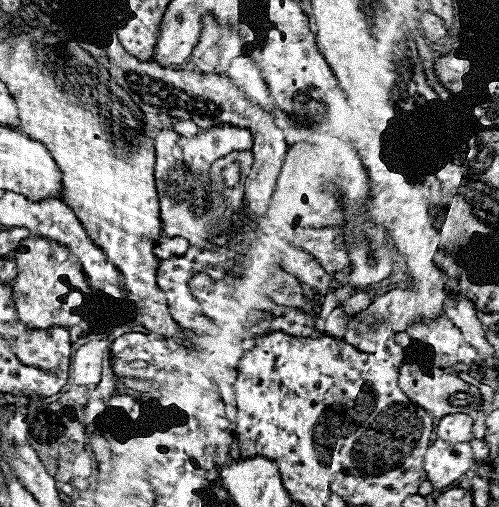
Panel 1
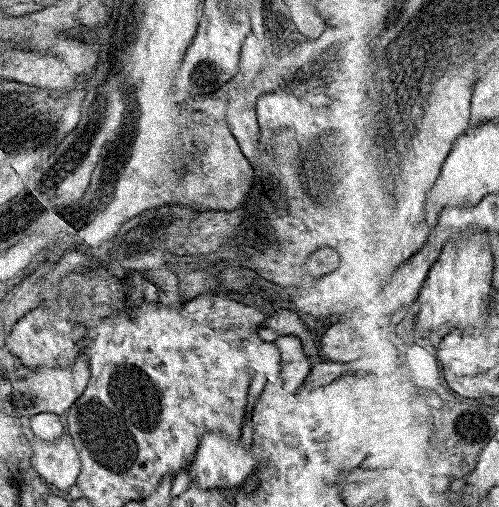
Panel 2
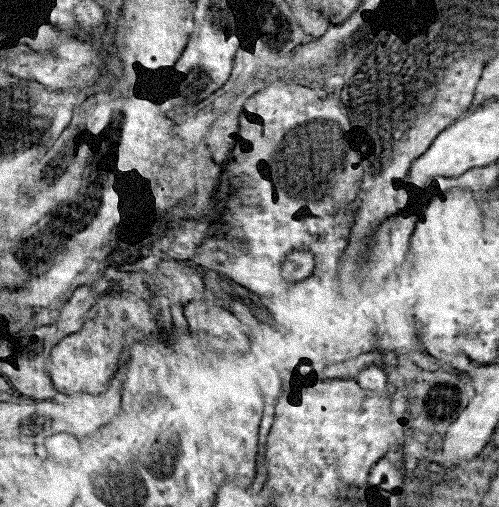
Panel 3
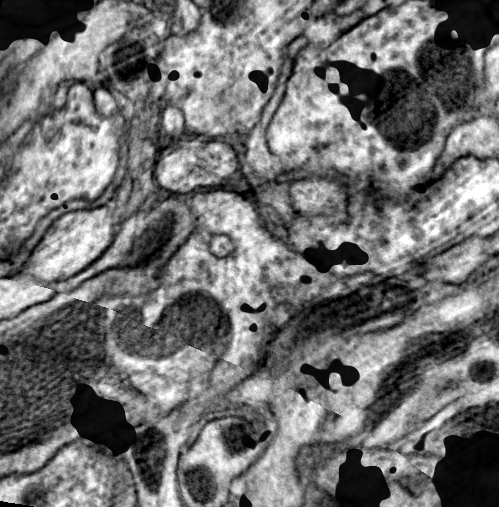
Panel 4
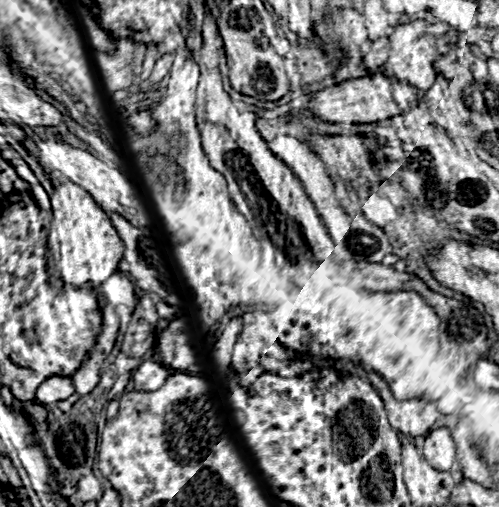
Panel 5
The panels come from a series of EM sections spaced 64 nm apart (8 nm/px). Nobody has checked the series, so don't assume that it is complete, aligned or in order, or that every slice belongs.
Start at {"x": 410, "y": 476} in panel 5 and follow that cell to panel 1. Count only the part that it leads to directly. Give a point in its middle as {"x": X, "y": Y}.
{"x": 445, "y": 463}

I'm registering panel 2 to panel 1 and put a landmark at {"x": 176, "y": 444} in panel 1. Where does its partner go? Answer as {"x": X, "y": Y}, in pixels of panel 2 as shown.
{"x": 315, "y": 434}

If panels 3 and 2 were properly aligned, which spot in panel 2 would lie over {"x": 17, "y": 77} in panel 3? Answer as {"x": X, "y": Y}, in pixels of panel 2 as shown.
{"x": 21, "y": 83}

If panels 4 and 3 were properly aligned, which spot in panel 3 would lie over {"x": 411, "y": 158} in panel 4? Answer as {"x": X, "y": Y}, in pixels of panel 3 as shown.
{"x": 148, "y": 384}

